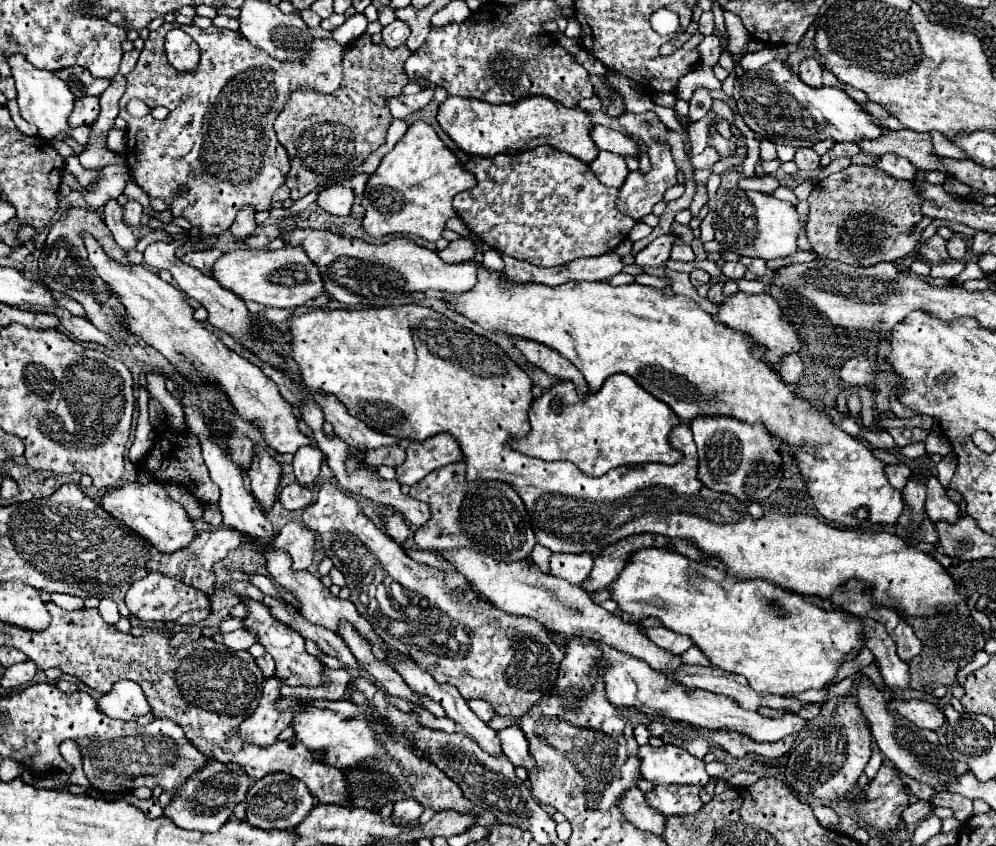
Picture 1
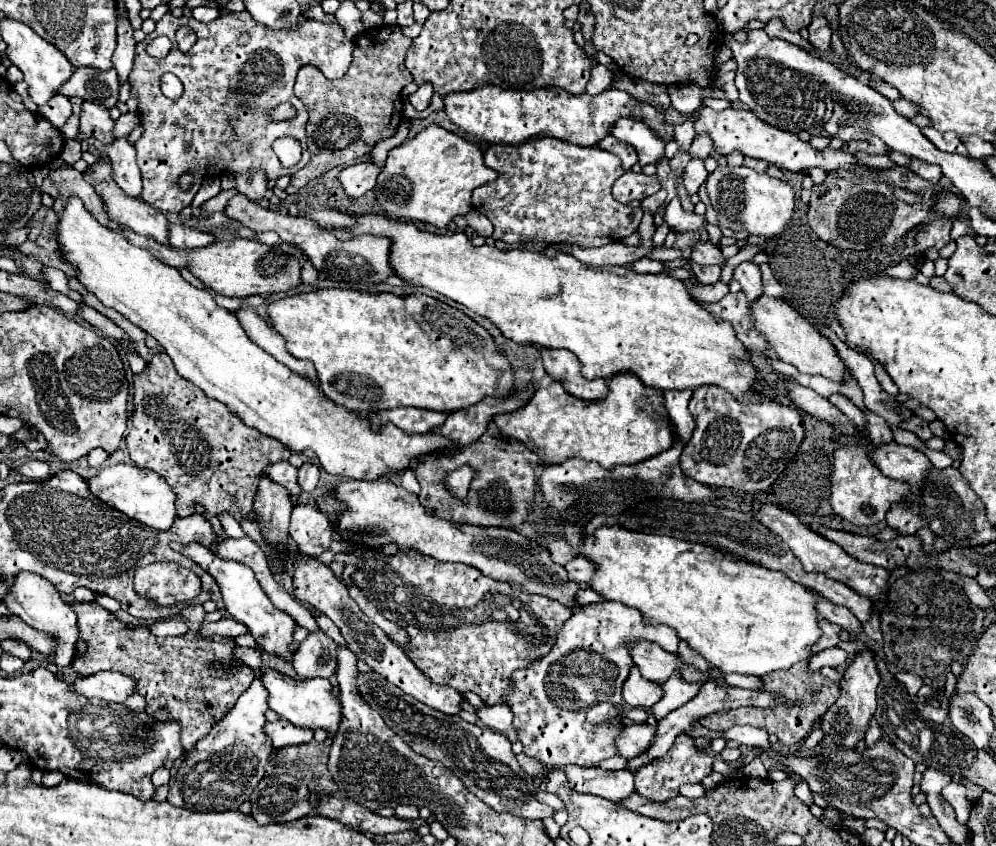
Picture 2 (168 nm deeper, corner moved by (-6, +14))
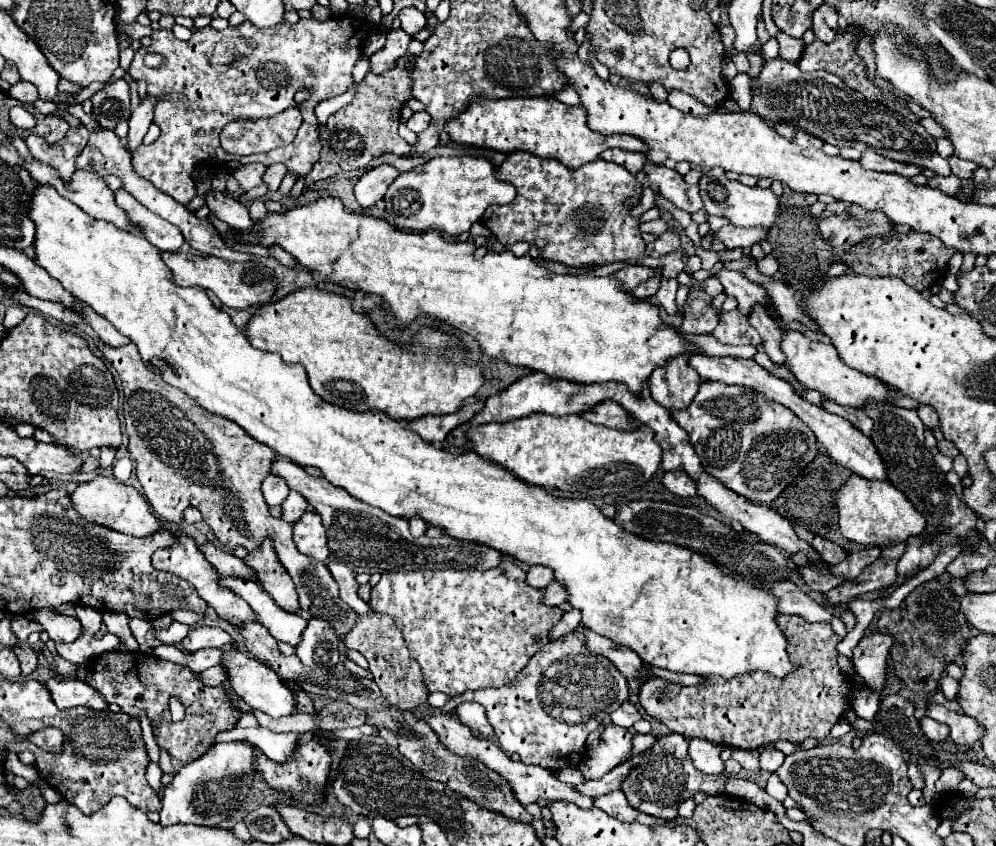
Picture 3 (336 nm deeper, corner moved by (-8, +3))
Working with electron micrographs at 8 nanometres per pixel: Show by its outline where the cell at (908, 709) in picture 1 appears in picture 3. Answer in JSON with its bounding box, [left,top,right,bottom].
[920,717,948,741]

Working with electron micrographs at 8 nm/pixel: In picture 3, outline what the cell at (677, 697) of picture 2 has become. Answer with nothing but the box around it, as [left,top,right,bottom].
[634,733,658,755]

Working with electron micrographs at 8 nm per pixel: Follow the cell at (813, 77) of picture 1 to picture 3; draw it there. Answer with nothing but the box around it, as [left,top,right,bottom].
[812,5,840,43]

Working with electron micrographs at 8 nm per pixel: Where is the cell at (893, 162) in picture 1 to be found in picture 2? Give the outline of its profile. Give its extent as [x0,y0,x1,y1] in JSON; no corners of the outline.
[910,158,942,184]

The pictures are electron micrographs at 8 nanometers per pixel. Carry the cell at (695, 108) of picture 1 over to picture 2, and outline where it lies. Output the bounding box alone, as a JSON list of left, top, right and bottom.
[674,120,694,150]

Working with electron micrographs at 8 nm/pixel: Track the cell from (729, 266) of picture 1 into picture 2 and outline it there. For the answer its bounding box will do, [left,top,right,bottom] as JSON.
[734,260,762,304]

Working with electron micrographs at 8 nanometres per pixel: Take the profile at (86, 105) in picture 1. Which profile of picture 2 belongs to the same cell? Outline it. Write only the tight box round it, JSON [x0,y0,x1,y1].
[76,102,114,144]

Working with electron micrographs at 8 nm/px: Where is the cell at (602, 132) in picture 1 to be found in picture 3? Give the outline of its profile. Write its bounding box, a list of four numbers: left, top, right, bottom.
[644,161,702,213]

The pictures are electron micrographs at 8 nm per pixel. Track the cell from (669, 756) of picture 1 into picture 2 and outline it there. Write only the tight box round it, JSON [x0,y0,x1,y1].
[616,724,654,758]

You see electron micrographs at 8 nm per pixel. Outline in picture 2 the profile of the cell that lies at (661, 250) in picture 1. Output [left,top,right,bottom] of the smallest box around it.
[664,198,706,232]

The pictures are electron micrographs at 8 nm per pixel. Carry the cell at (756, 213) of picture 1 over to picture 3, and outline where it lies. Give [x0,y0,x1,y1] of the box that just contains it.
[698,175,780,231]

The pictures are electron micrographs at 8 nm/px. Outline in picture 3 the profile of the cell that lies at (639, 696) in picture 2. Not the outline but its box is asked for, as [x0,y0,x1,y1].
[610,699,642,729]

